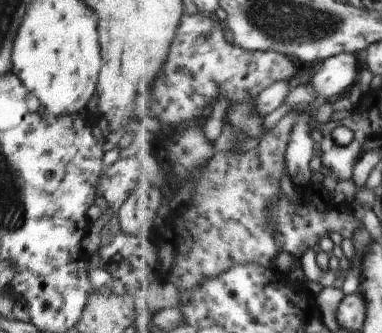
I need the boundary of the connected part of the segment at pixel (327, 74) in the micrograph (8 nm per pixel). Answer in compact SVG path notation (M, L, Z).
M344 52L321 63L310 83L325 99L338 99L358 81L360 56Z

